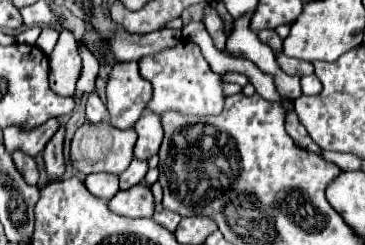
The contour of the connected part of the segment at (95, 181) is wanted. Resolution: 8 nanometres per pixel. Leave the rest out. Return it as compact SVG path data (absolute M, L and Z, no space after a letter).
M90 174L86 178L86 188L90 190L90 194L94 194L96 198L104 198L104 200L110 200L112 196L116 196L116 192L120 190L118 188L118 176L114 174Z

